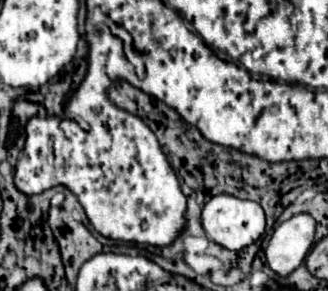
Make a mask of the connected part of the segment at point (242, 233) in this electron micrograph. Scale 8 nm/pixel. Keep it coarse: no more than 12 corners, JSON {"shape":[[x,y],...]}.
{"shape":[[212,197],[206,237],[240,251],[266,227],[254,201]]}

